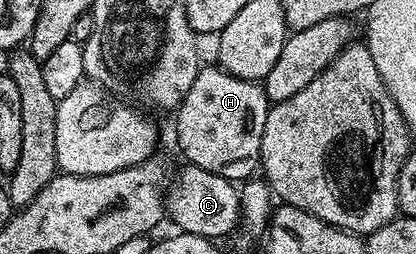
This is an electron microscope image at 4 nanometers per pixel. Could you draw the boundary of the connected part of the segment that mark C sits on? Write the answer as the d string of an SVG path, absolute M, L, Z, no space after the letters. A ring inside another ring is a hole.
M187 163L186 168L178 172L178 177L169 181L166 190L166 216L182 232L187 232L190 238L218 238L214 236L229 237L238 227L240 214L240 198L235 181L220 178L220 174L212 174L208 170L200 170L200 166Z

